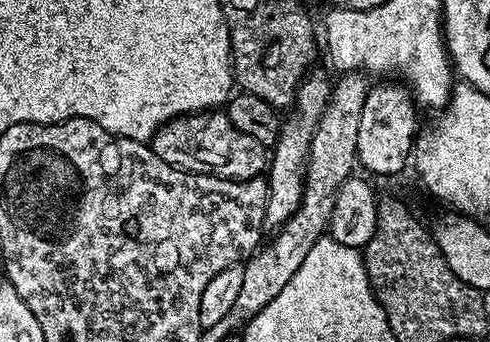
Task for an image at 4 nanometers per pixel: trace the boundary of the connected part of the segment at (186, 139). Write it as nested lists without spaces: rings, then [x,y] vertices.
[[[203,111],[165,121],[154,132],[152,148],[164,163],[184,169],[188,173],[203,173],[233,181],[247,181],[261,177],[268,169],[268,149],[252,135],[236,131],[222,111]]]

